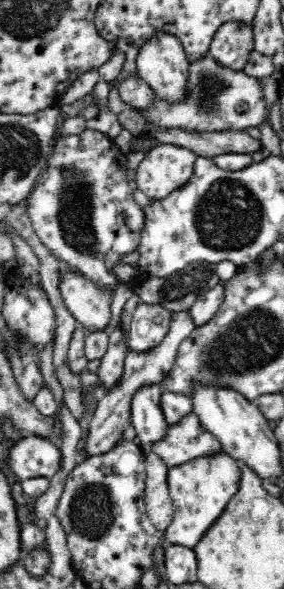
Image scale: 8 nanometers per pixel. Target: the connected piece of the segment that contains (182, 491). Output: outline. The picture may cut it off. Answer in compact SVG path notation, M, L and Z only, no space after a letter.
M223 451L188 460L178 467L170 467L168 489L174 517L165 530L163 541L192 549L222 515L231 497L239 490L241 474L238 461Z

